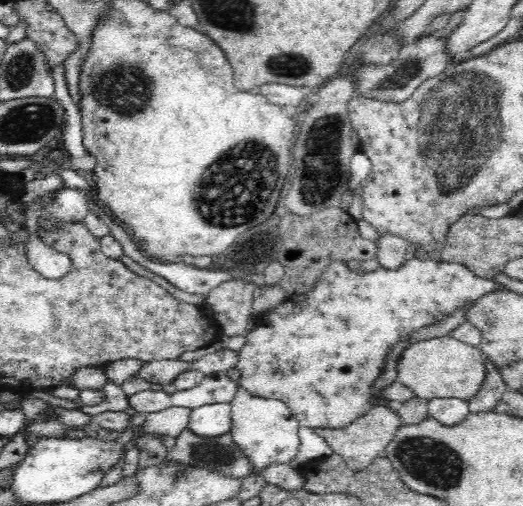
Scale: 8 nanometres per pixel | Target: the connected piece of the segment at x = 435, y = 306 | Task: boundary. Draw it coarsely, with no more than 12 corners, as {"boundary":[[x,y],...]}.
{"boundary":[[334,260],[254,317],[239,387],[301,427],[369,407],[396,343],[498,289]]}

